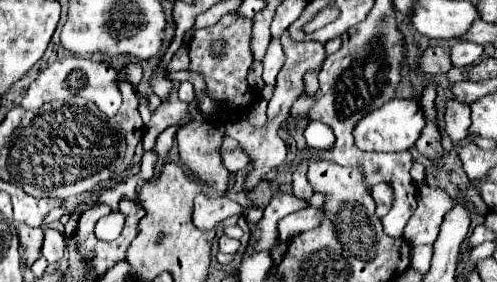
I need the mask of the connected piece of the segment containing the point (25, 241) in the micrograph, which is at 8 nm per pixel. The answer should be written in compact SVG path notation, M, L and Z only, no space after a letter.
M21 224L19 226L19 240L21 240L21 246L25 248L25 260L29 264L33 264L41 256L43 228L31 228L31 226Z

